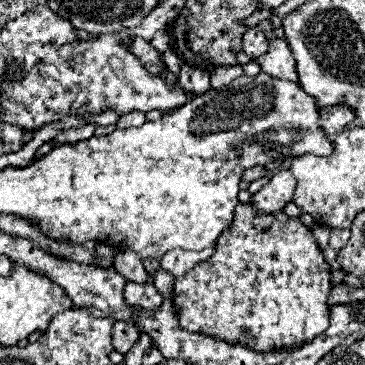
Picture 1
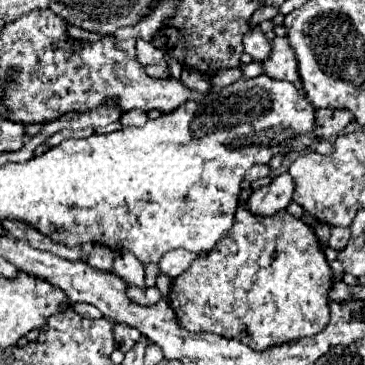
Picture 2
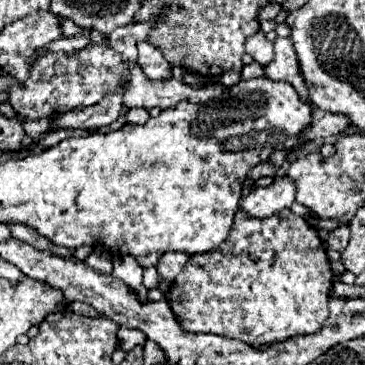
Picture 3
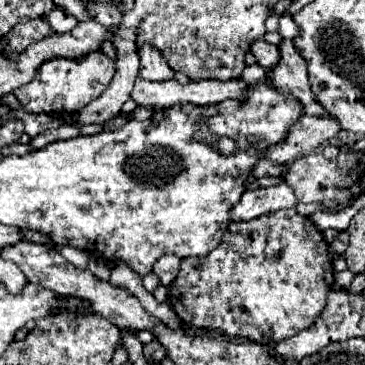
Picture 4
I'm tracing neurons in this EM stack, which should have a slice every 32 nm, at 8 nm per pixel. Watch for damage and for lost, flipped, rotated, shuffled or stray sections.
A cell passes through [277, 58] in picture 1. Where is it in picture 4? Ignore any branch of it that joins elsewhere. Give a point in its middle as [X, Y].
[291, 74]

